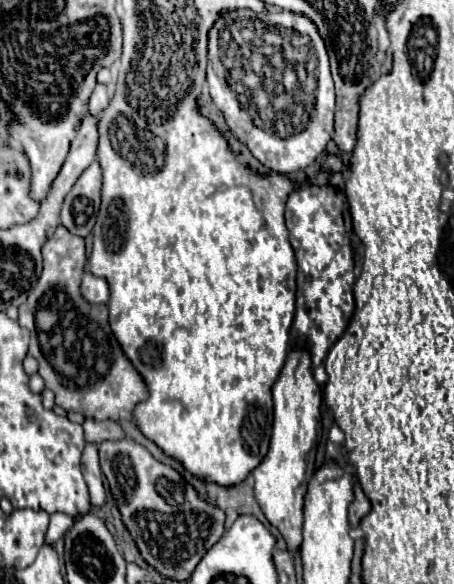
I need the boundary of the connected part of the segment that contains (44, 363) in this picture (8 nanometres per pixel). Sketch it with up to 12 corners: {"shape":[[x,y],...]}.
{"shape":[[64,226],[18,324],[64,410],[120,420],[148,386],[80,294]]}

